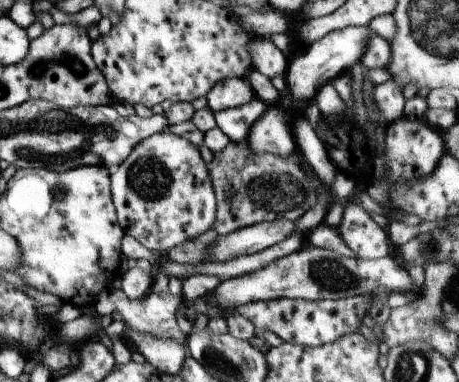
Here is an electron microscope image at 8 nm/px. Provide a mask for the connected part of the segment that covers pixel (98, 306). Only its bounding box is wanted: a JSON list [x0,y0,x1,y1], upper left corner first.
[94,289,187,347]

